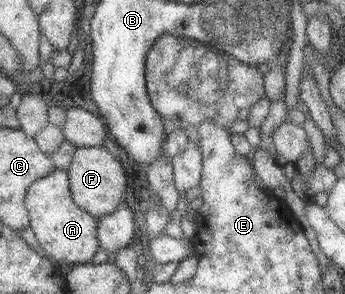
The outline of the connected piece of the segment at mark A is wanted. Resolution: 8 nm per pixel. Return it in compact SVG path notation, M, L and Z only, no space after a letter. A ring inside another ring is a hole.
M55 168L48 177L30 186L25 206L29 209L30 228L42 250L57 264L90 263L100 250L97 237L97 218L78 207L73 200L68 172Z

